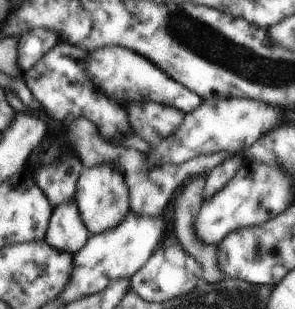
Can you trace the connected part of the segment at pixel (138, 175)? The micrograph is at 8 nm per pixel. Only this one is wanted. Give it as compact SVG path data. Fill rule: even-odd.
M76 119L76 121L68 127L68 137L66 137L66 139L74 143L76 155L78 155L78 157L84 157L84 161L82 161L82 163L84 163L84 165L82 165L83 169L92 168L94 163L96 163L100 165L110 165L112 166L112 171L114 171L114 167L118 170L122 170L124 173L124 183L128 186L128 189L130 189L130 211L140 216L150 216L153 218L156 218L156 215L163 216L164 213L168 213L168 211L164 211L164 207L168 207L168 203L172 203L172 199L175 197L176 193L178 193L190 179L200 176L205 177L213 167L216 167L219 163L222 163L225 159L228 159L231 156L231 153L222 151L205 156L196 156L185 161L183 164L176 165L164 162L163 164L158 163L158 165L148 167L145 164L145 155L142 152L132 147L110 145L110 143L102 141L100 135L98 135L98 131L94 129L94 125L92 125L92 123L86 123L86 119Z

